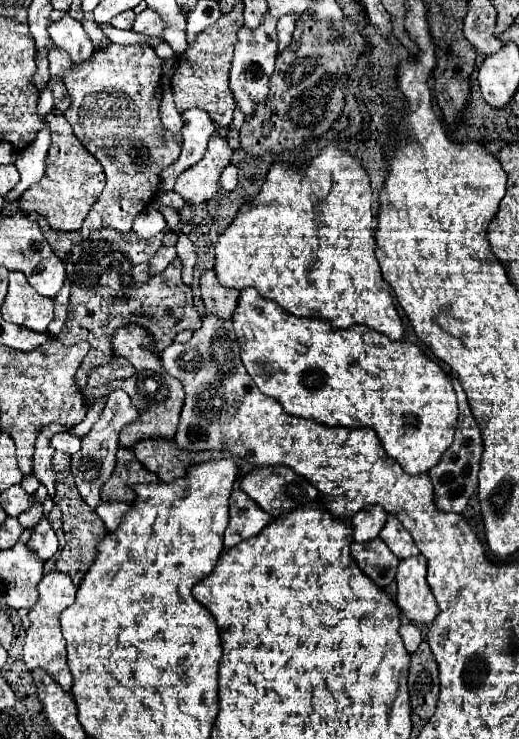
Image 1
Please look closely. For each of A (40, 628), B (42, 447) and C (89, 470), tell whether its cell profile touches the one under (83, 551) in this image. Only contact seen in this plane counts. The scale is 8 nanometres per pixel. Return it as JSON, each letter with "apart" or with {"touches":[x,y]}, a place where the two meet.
{"A":{"touches":[67,575]},"B":{"touches":[55,475]},"C":{"touches":[77,487]}}

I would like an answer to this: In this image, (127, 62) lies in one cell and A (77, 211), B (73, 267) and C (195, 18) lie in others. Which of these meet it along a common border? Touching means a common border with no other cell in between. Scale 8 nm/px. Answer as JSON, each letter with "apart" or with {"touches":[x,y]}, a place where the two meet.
{"A":{"touches":[95,158]},"B":{"touches":[107,227]},"C":"apart"}

